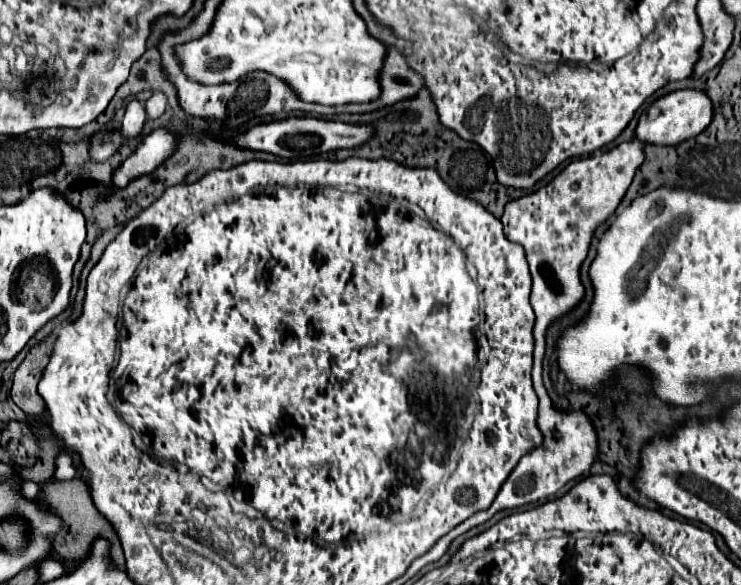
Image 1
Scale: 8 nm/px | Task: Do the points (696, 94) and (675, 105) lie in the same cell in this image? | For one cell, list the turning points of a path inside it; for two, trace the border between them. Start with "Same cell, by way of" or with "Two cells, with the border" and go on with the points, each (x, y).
Same cell, by way of (678, 109)

